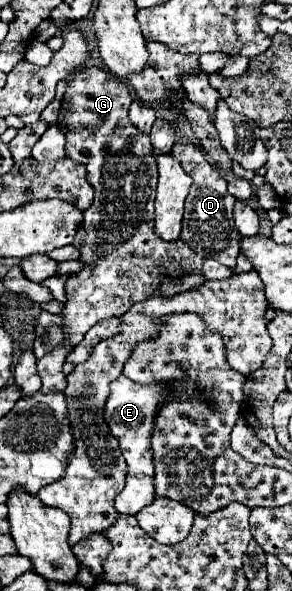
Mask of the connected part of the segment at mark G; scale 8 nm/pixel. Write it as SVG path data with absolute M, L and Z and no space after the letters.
M84 67L68 79L68 87L62 99L62 109L58 115L56 125L66 135L66 157L86 167L86 179L94 187L94 203L84 211L84 231L86 239L80 245L80 261L84 267L70 275L66 281L66 303L62 309L62 333L64 341L38 359L38 375L42 377L42 393L48 391L64 391L66 377L62 373L62 365L68 353L84 339L94 323L124 315L134 303L150 299L150 297L172 297L184 291L198 289L206 279L202 275L202 257L190 251L186 243L180 239L180 253L178 243L164 241L154 233L154 199L156 199L156 159L152 153L152 143L148 135L142 135L128 119L128 107L132 103L132 93L126 81L110 75L110 71L100 67Z

